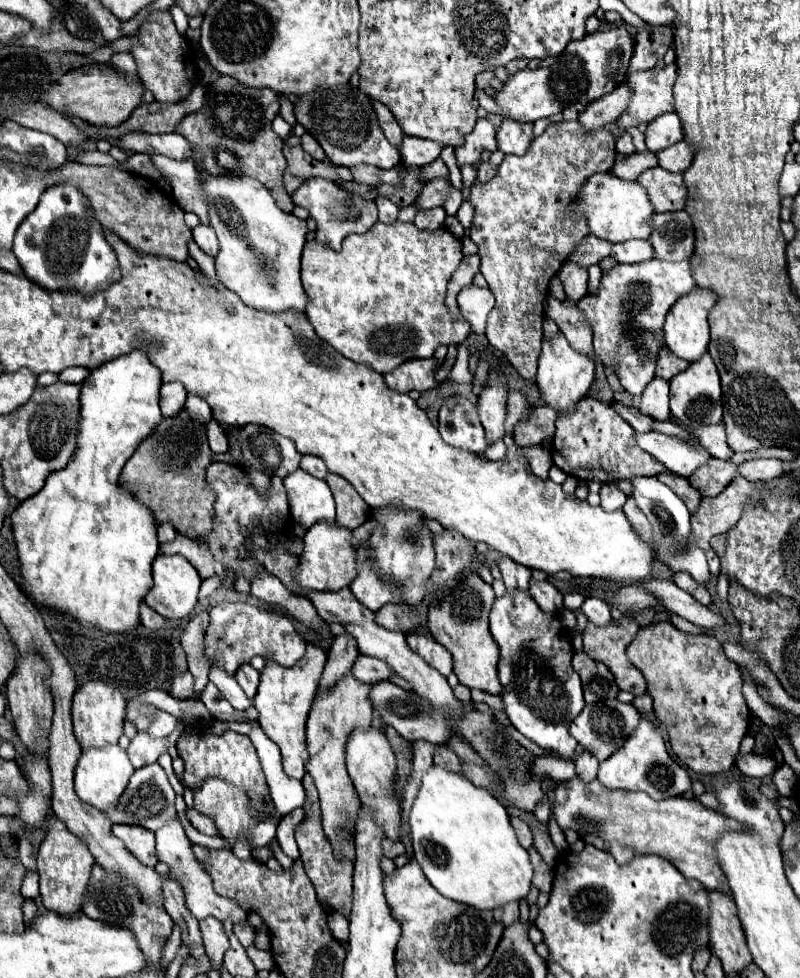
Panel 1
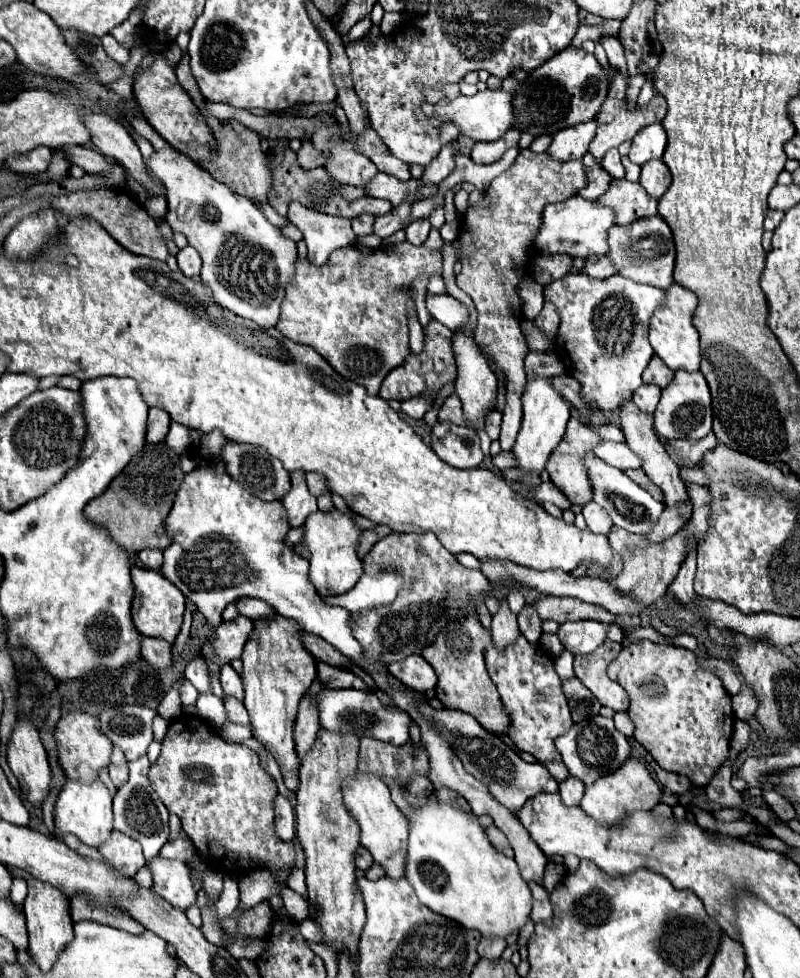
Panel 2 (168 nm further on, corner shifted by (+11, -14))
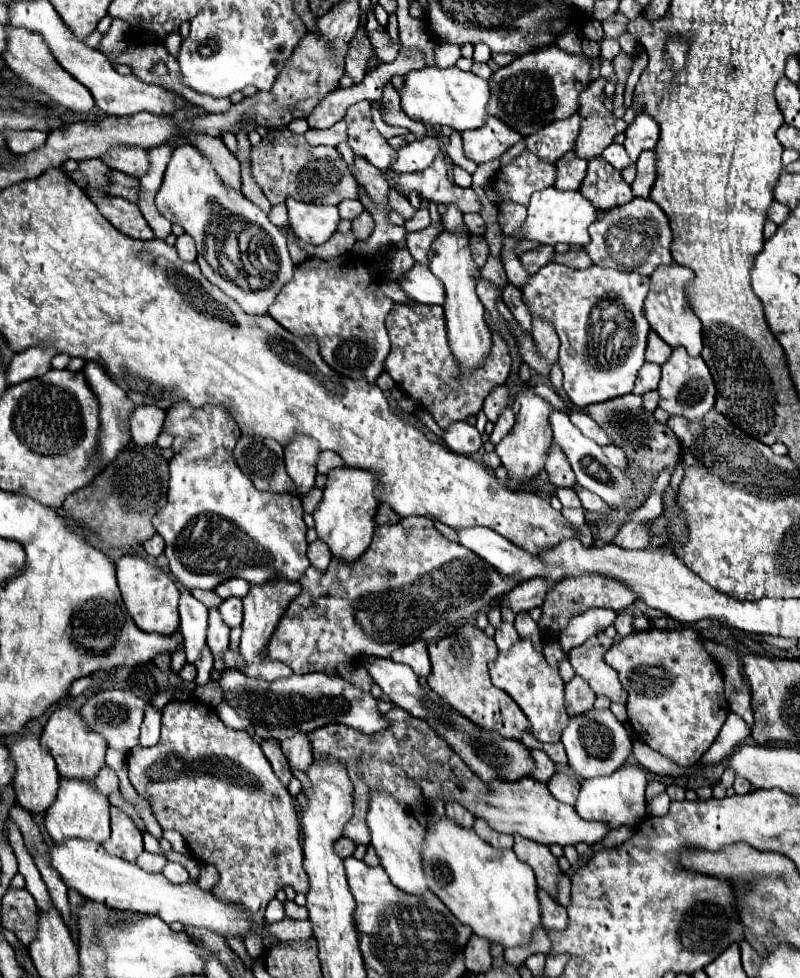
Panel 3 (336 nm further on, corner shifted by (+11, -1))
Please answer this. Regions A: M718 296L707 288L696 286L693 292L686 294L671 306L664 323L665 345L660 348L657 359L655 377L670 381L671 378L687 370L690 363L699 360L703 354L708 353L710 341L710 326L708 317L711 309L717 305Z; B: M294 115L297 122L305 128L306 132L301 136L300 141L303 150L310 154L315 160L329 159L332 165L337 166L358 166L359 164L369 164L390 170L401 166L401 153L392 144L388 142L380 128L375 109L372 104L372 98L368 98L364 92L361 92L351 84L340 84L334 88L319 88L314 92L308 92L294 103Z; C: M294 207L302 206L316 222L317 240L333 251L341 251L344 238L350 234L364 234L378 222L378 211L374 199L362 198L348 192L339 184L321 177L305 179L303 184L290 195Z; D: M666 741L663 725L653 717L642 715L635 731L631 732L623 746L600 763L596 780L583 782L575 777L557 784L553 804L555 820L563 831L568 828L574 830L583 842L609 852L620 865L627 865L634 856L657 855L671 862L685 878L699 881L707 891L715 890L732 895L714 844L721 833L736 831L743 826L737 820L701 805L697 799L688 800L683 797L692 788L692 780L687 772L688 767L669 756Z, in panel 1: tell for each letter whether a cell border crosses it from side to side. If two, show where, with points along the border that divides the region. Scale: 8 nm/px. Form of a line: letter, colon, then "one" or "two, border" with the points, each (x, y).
A: two, border (665, 345), (678, 356), (689, 363)
B: two, border (306, 132), (314, 138), (326, 158)
C: one
D: two, border (596, 780), (603, 786), (612, 789), (620, 788), (642, 791), (654, 799), (682, 795)

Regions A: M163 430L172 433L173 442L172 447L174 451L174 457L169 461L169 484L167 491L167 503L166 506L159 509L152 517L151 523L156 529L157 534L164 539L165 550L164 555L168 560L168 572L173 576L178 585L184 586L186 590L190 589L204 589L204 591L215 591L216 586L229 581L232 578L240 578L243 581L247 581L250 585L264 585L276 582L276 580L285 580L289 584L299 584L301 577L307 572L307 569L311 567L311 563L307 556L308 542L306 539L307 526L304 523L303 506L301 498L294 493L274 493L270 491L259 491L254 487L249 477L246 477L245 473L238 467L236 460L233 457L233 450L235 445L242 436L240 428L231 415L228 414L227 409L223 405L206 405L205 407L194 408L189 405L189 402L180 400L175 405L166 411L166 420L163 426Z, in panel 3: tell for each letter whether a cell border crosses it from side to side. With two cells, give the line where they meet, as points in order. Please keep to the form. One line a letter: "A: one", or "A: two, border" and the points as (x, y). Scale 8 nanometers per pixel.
A: one

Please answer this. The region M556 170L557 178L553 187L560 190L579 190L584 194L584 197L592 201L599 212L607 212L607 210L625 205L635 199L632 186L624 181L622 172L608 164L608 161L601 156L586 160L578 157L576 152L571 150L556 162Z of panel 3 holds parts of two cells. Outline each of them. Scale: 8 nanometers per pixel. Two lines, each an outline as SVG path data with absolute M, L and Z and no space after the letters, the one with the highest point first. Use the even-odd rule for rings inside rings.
M568 151L556 162L557 178L553 187L560 190L580 190L588 171L588 160Z
M601 156L588 160L588 171L579 191L592 201L599 212L607 212L635 199L632 186L624 181L622 172Z

